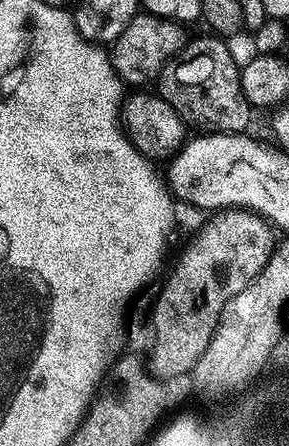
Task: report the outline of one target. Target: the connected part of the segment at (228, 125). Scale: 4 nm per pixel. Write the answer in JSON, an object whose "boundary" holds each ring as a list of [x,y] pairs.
{"boundary":[[[208,36],[197,37],[194,41],[193,38],[186,40],[185,46],[168,63],[162,65],[155,81],[156,92],[164,101],[171,103],[171,107],[175,107],[186,126],[193,128],[194,125],[197,128],[194,130],[207,133],[245,133],[248,130],[251,106],[243,95],[239,61],[233,58],[232,51],[225,46],[228,44],[222,38]]]}

